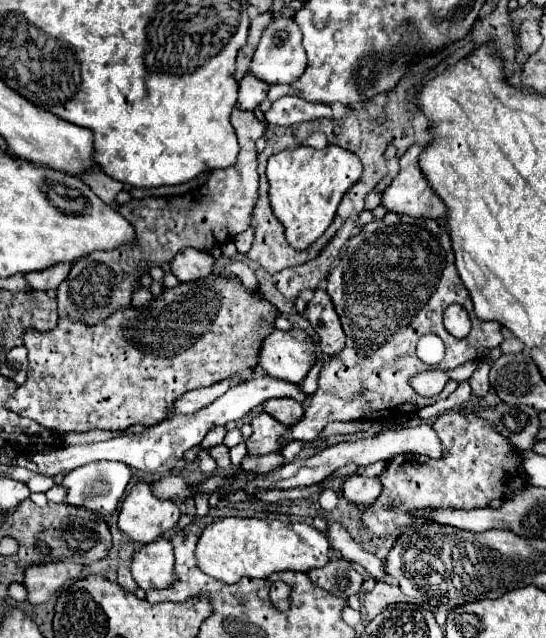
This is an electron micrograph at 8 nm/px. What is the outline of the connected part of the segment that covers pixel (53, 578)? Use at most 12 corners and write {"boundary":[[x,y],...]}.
{"boundary":[[70,561],[28,567],[24,585],[34,605],[48,601],[84,565]]}

